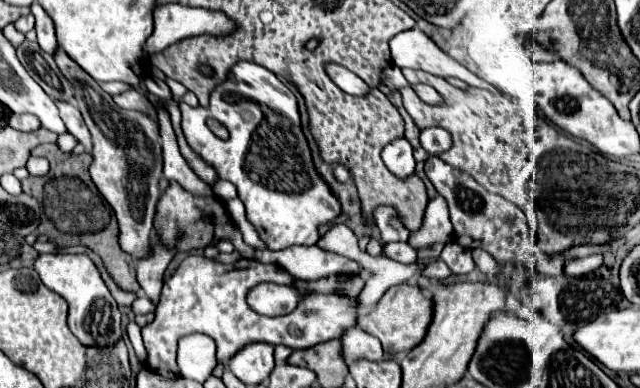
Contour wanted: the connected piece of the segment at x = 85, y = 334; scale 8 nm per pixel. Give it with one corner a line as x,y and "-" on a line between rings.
43,253
35,261
35,271
41,281
69,303
69,327
85,345
111,345
121,339
121,313
99,269
87,255

